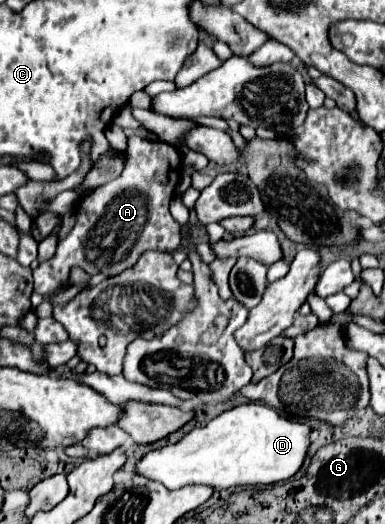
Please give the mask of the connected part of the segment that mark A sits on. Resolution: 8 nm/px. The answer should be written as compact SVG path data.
M129 135L127 149L125 149L123 173L115 181L109 181L109 183L93 189L93 193L89 193L87 197L79 199L79 203L75 205L77 221L75 221L73 229L67 233L67 237L59 239L55 255L47 261L41 261L39 267L33 271L35 291L41 295L57 291L63 283L69 281L71 267L81 267L91 277L97 273L111 277L111 275L119 275L123 269L133 267L135 261L139 261L139 257L145 251L153 249L153 251L173 253L181 245L181 233L179 233L179 223L169 213L169 201L175 195L175 187L181 179L181 171L183 171L181 155L175 147L171 147L163 141L147 141L143 137Z

